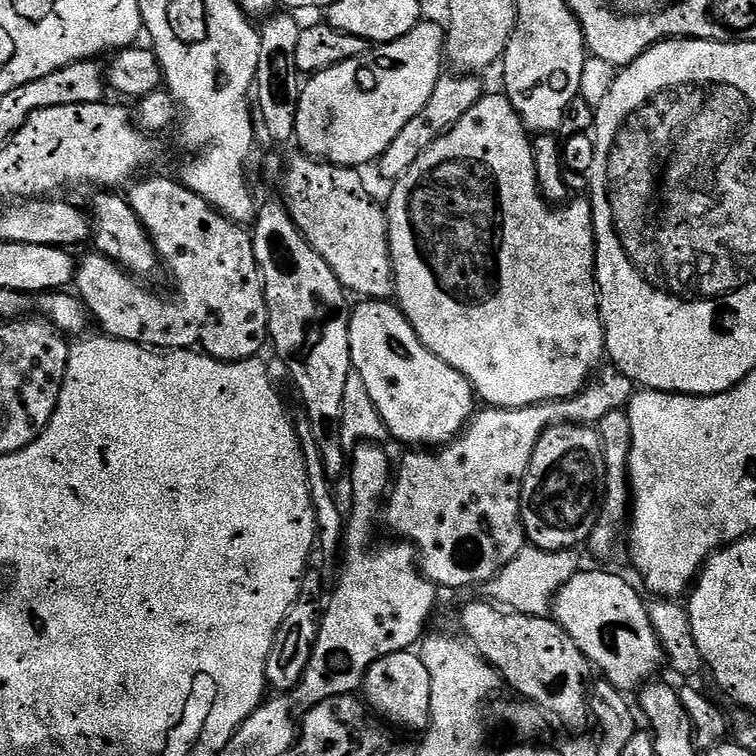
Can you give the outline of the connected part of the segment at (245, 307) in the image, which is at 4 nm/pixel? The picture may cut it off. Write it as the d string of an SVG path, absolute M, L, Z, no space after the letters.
M164 176L143 180L136 182L141 184L131 185L132 193L127 193L126 199L134 214L144 223L144 229L148 231L163 267L164 264L168 267L176 283L176 296L169 300L164 296L155 296L150 289L139 288L136 285L139 283L109 257L91 254L79 261L74 281L75 291L89 317L100 327L97 329L103 335L113 336L116 340L129 340L131 344L143 344L153 350L199 350L205 356L229 362L259 357L270 337L264 279L260 276L260 267L254 254L251 231L228 220L198 193L176 180L167 180Z

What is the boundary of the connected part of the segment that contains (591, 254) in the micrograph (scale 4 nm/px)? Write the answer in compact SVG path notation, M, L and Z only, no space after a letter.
M486 94L449 132L433 142L391 185L392 197L386 200L388 213L388 245L392 255L394 300L418 338L435 356L442 358L472 383L472 390L485 405L494 408L530 408L550 400L569 400L593 379L606 356L604 323L600 317L600 294L596 287L596 231L592 221L592 201L569 199L563 206L553 206L540 195L534 174L532 140L520 115L507 95Z

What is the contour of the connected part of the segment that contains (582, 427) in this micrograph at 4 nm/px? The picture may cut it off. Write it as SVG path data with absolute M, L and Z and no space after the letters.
M553 424L534 446L525 493L532 492L532 504L521 509L524 534L531 547L547 552L579 549L596 529L598 497L604 479L604 441L595 427L587 424Z

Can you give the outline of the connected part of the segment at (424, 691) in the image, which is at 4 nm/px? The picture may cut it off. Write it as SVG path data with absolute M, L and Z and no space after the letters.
M415 651L390 654L386 658L374 662L374 666L368 668L364 679L362 696L367 707L381 721L387 722L389 725L397 724L400 728L413 728L417 734L420 734L432 722L430 670L426 670L426 666L420 661L419 655Z

